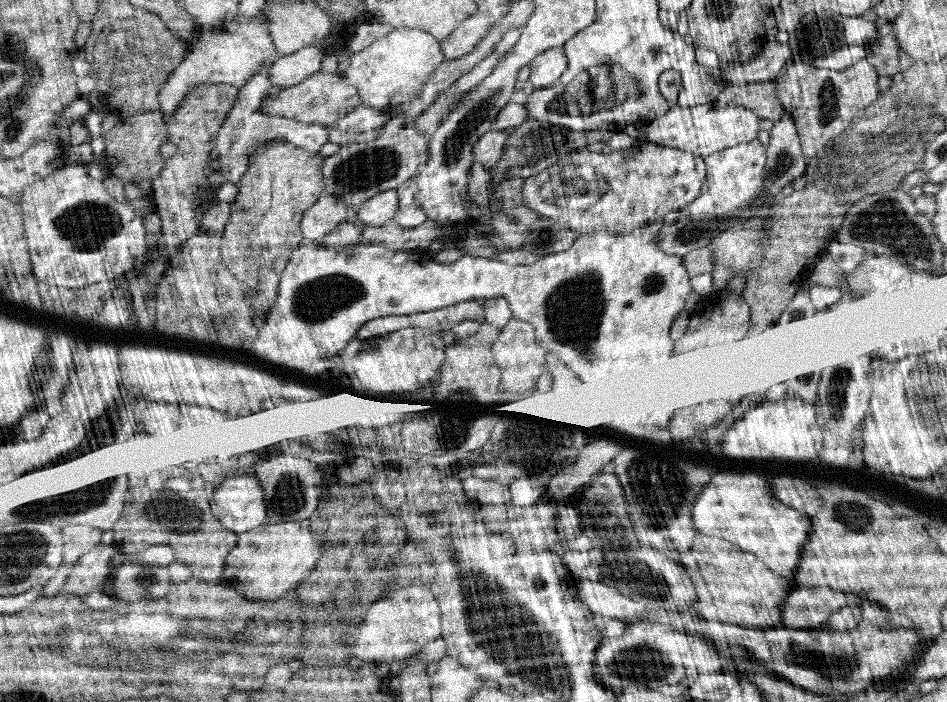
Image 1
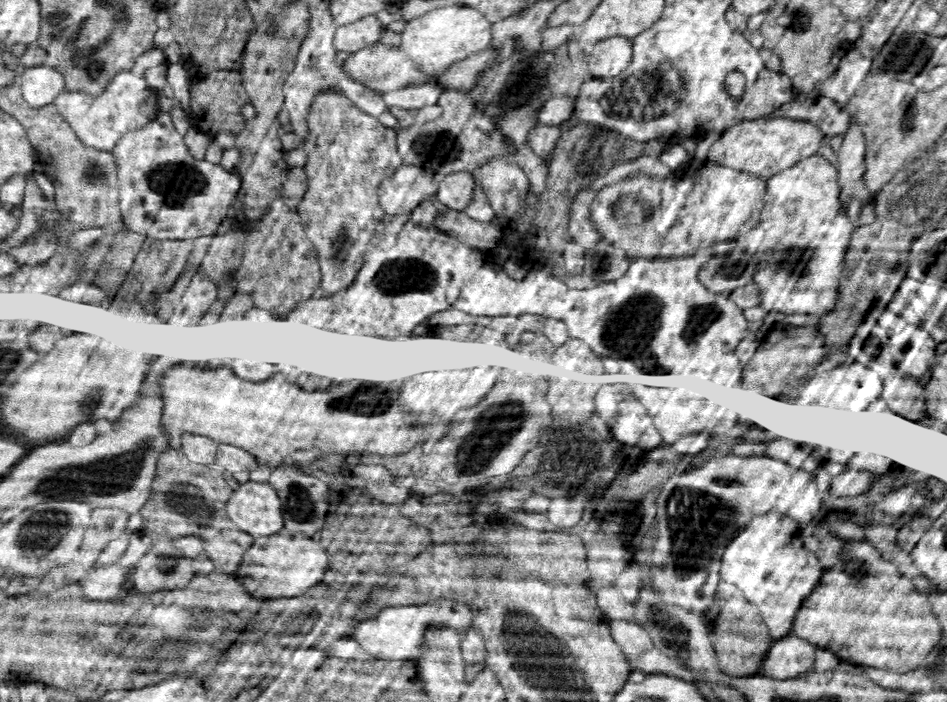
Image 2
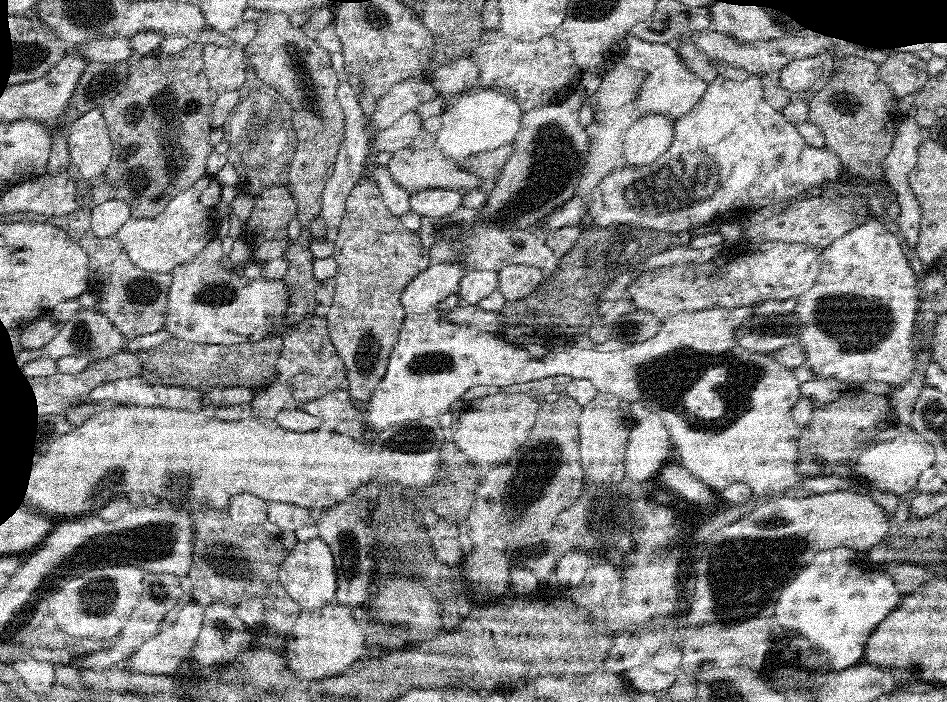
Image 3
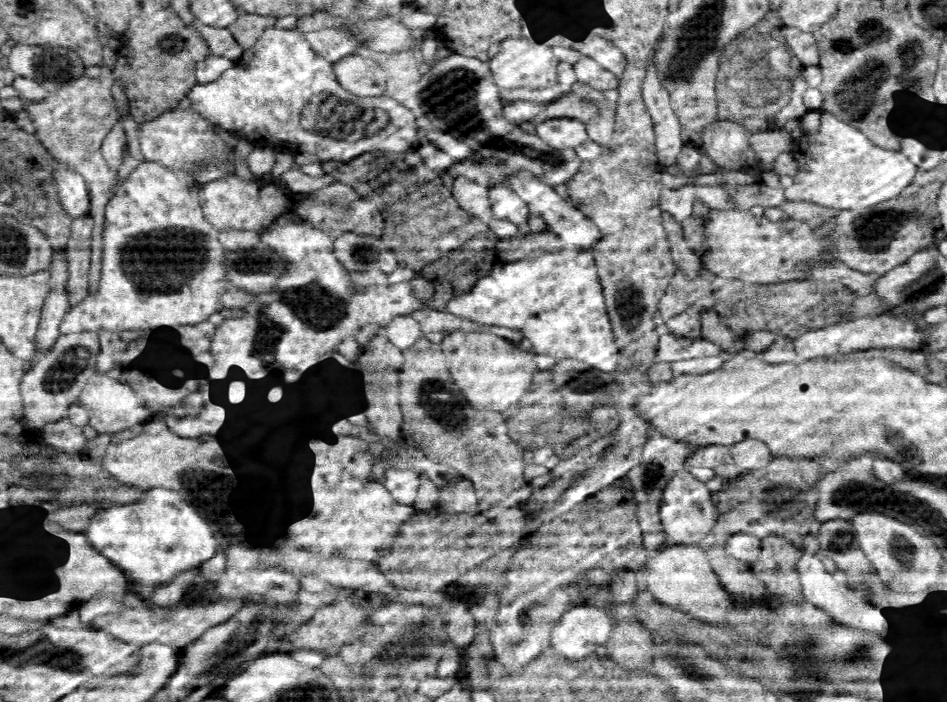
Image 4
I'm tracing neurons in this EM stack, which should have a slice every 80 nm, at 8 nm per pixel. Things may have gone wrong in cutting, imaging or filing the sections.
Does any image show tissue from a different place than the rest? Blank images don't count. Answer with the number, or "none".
none

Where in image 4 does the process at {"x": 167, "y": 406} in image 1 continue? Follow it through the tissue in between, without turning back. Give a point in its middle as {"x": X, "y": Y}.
{"x": 752, "y": 454}

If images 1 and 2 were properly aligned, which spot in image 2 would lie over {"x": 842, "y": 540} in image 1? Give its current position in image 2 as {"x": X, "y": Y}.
{"x": 838, "y": 592}

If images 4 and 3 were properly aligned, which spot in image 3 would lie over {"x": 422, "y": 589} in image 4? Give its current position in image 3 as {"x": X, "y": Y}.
{"x": 555, "y": 680}

